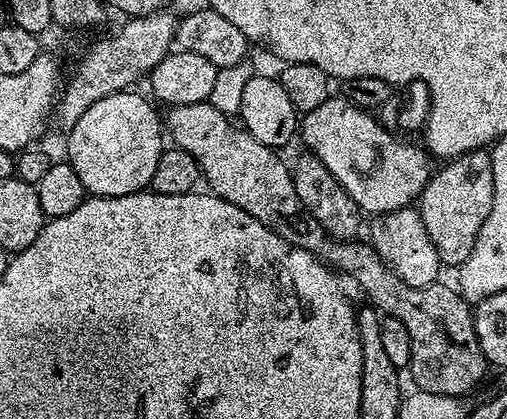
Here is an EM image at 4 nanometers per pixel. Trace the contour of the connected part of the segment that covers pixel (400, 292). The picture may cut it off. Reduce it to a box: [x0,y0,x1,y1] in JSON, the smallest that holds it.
[165,101,489,397]

